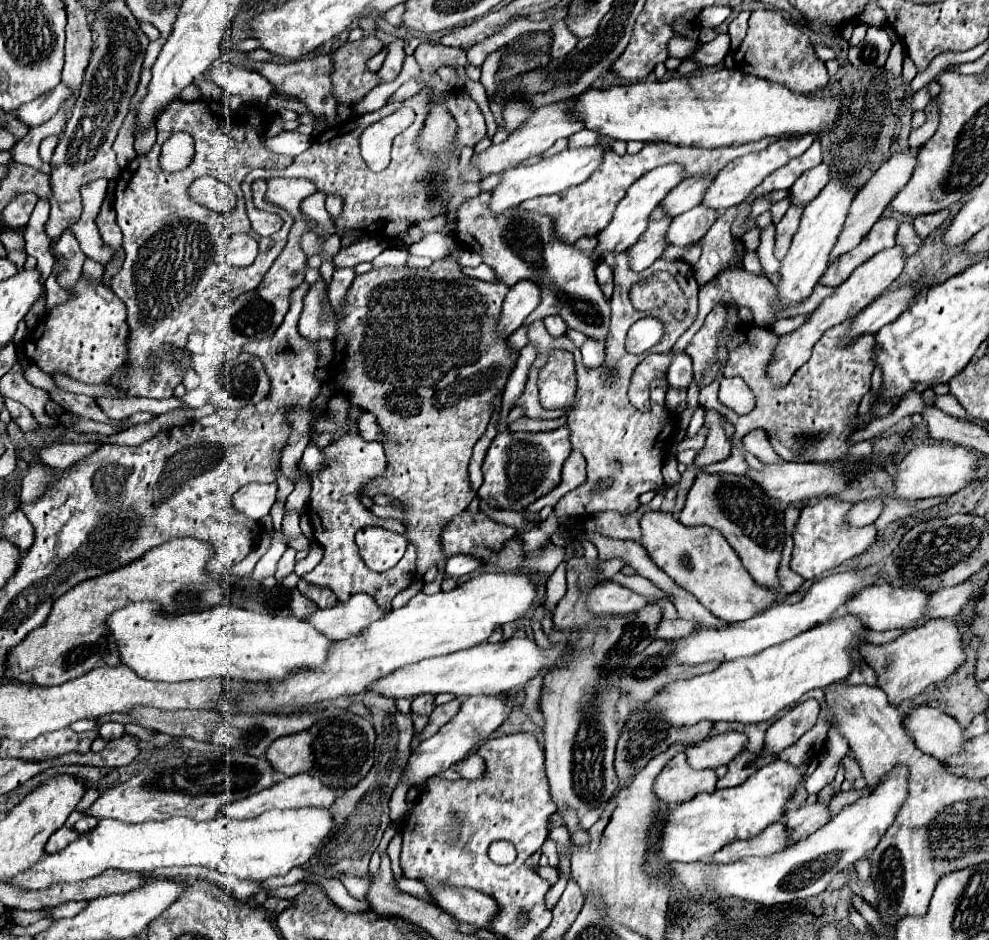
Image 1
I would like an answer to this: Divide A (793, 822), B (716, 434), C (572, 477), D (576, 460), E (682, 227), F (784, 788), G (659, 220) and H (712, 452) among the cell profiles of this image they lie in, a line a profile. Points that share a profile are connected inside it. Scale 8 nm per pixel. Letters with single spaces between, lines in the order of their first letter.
A
B H
C D
E
F
G

